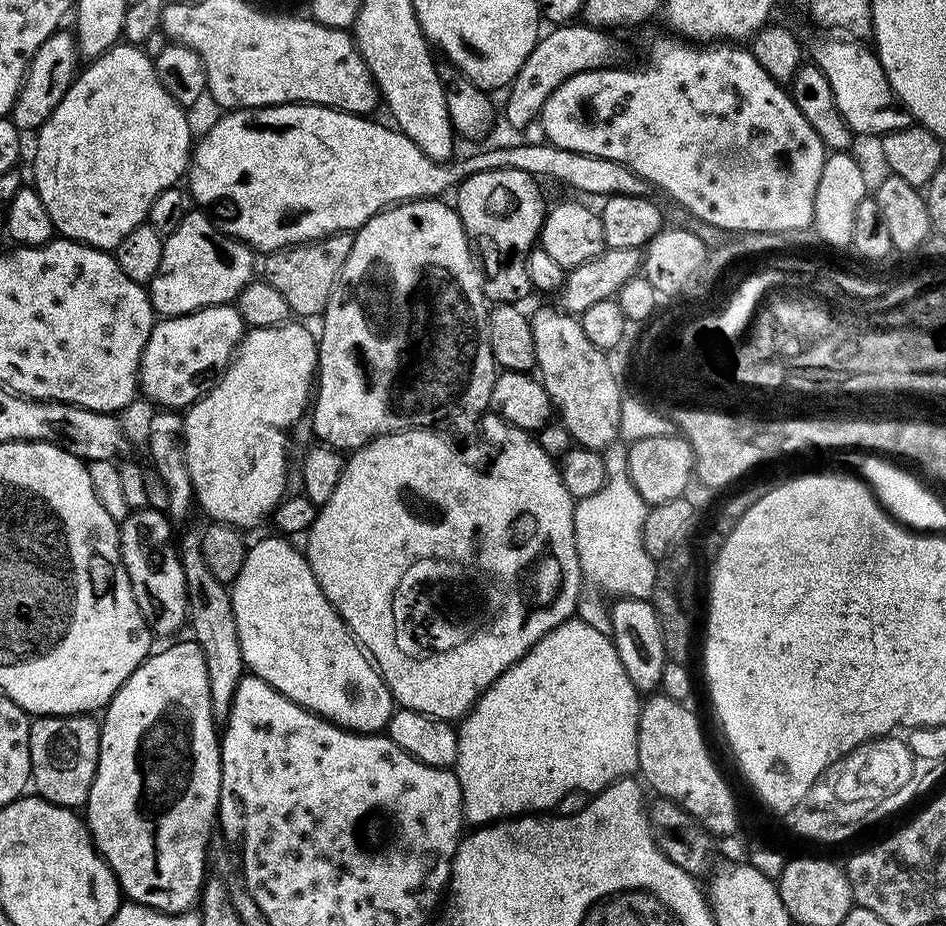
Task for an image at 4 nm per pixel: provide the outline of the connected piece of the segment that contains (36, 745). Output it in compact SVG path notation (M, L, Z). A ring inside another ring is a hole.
M92 714L38 716L31 721L31 787L41 800L80 810L87 805L100 753L100 720Z

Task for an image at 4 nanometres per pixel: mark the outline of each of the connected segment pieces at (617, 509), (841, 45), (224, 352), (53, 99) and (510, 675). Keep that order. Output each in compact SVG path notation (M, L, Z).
M617 440L610 443L602 452L606 466L606 482L602 490L588 498L577 501L574 506L575 548L578 550L581 583L592 594L606 594L608 598L649 599L656 587L655 557L645 548L644 526L649 505L642 498L628 472L627 443Z
M836 38L840 40L820 40L812 48L811 59L820 68L822 74L826 76L826 81L833 91L833 100L836 103L838 114L844 119L846 126L853 134L861 132L864 136L883 137L884 133L894 130L902 130L913 123L903 104L899 103L892 92L890 82L886 78L886 70L882 70L880 59L875 51L865 41L851 38Z
M215 304L185 316L157 319L142 350L139 391L164 410L191 408L228 369L245 331L245 322L232 304Z
M58 30L38 46L38 50L32 55L32 61L28 63L28 73L24 75L24 85L20 87L18 98L14 102L10 113L10 119L14 126L21 130L39 130L54 114L58 102L70 90L73 80L78 75L76 60L78 61L78 49L76 47L76 37L71 31Z
M579 618L563 620L556 628L546 633L516 664L510 665L493 684L481 692L467 716L459 721L456 733L458 754L454 771L462 790L465 821L472 826L483 826L497 820L507 820L517 816L544 814L555 809L559 800L572 791L595 794L613 784L615 780L631 777L637 771L638 742L636 735L638 734L641 703L641 697L636 687L630 682L626 674L626 666L622 666L622 658L618 658L618 650L612 645L610 636L599 633L598 630L594 630L593 626Z

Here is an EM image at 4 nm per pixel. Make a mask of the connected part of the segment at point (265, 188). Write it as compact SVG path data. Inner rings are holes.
M305 103L225 111L209 126L208 133L195 141L186 173L187 191L190 196L192 191L193 198L200 203L197 205L210 209L211 215L218 221L218 227L227 236L241 240L260 254L276 252L291 244L304 244L308 240L320 240L323 236L333 236L335 232L352 232L362 227L371 216L377 216L397 202L443 197L448 187L449 191L465 176L490 169L518 169L537 178L554 176L576 190L601 196L649 197L652 192L649 181L634 174L625 164L582 155L547 142L540 145L518 142L514 146L482 150L470 155L464 168L460 164L451 168L451 163L436 163L428 158L396 126L387 128L372 120L367 115Z

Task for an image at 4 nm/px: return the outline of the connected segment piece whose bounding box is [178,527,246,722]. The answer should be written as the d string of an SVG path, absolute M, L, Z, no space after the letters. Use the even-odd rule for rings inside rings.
M198 527L188 528L178 540L180 561L186 578L186 594L188 595L187 623L192 624L191 639L202 650L206 658L206 678L210 682L210 706L212 718L217 722L228 719L228 711L232 705L234 690L238 682L246 674L242 646L238 646L238 622L234 622L234 606L229 585L214 578L210 566L206 566L206 558L202 558L202 532Z

